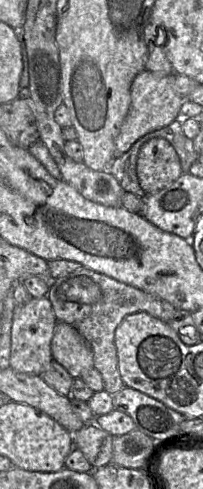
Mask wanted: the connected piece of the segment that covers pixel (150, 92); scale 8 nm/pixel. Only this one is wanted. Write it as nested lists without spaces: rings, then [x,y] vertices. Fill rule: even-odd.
[[[143,70],[136,75],[131,85],[130,95],[130,109],[115,140],[115,158],[122,156],[144,135],[181,119],[180,110],[185,101],[185,98],[173,89],[173,73],[165,76],[148,70]]]

